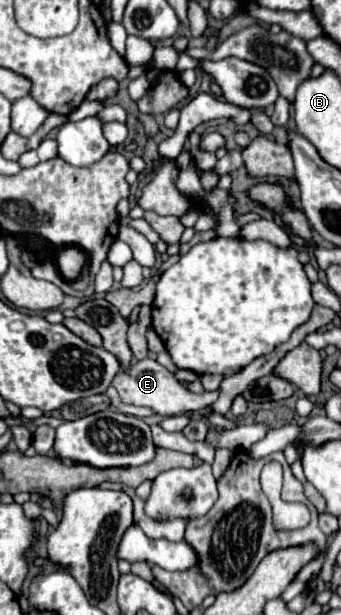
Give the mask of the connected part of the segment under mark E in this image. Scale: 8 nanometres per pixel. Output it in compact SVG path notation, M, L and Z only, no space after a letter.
M148 357L142 361L136 361L134 365L130 365L128 369L120 371L114 381L112 387L118 391L120 399L124 403L132 403L132 405L144 405L154 409L158 415L162 417L172 417L172 415L182 415L188 411L202 411L206 407L210 407L220 391L204 391L204 393L192 393L182 381L178 381L174 377L174 373L170 373L166 367L162 367L156 359Z

